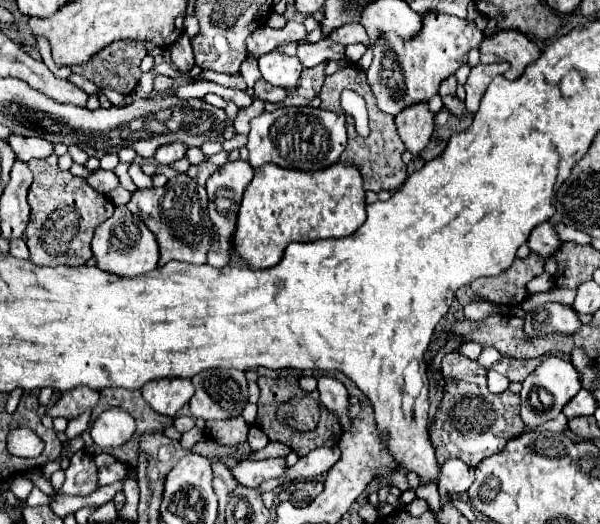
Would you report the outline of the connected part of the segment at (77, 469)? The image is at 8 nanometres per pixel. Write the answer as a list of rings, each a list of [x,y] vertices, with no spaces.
[[[79,450],[71,456],[71,464],[65,470],[65,482],[57,492],[89,496],[93,490],[97,490],[97,466],[91,454]]]

